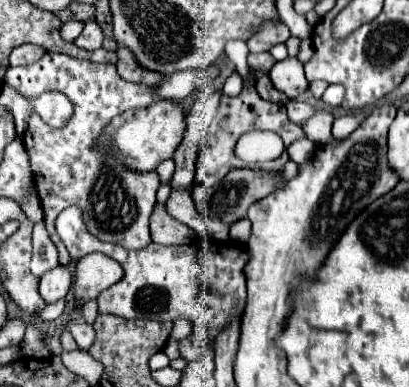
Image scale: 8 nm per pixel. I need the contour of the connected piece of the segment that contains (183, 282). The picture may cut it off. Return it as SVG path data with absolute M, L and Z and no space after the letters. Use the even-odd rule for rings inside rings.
M69 206L65 208L57 220L55 228L59 238L75 262L77 256L85 256L89 252L101 252L115 258L123 268L123 278L103 290L97 298L99 314L111 314L125 320L147 318L147 320L177 320L187 318L193 322L193 330L180 344L180 356L187 362L199 358L207 340L213 340L217 330L225 326L225 318L233 314L233 310L245 308L245 276L243 266L247 262L247 254L243 246L237 244L217 244L217 254L211 250L193 250L191 246L163 246L151 244L145 250L125 250L121 246L105 244L93 238L83 224L81 208ZM209 284L205 294L199 294L199 286Z

